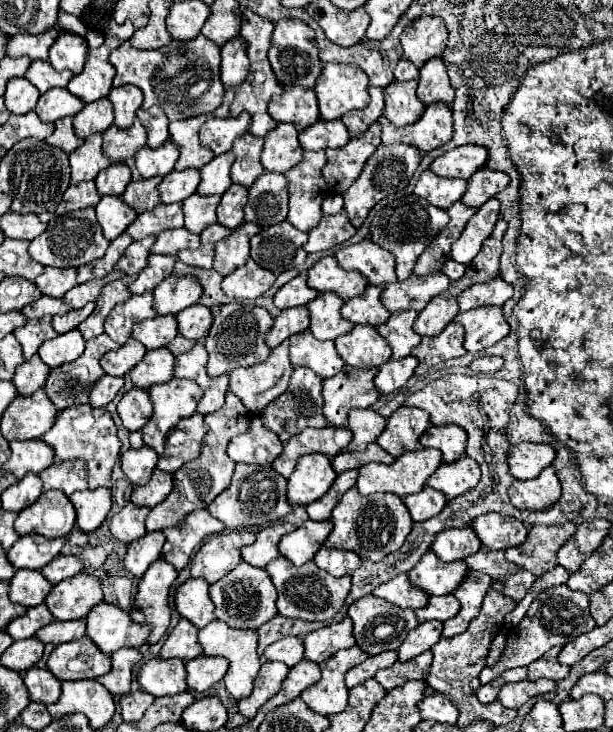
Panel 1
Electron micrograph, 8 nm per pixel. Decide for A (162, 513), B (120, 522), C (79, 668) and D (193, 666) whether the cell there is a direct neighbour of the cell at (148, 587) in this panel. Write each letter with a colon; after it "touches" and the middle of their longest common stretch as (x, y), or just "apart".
A: apart
B: apart
C: apart
D: apart

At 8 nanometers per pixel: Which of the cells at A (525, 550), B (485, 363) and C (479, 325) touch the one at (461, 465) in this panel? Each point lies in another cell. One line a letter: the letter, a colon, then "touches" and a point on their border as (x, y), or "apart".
A: apart
B: apart
C: apart

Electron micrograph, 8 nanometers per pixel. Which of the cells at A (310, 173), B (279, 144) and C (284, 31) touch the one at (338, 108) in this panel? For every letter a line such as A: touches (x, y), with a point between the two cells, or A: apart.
A: apart
B: apart
C: touches (318, 76)

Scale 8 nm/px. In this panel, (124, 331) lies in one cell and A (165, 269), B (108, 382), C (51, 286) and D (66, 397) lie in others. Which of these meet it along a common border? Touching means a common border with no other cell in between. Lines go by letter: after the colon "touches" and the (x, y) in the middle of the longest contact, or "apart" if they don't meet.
A: touches (141, 293)
B: apart
C: apart
D: touches (111, 339)

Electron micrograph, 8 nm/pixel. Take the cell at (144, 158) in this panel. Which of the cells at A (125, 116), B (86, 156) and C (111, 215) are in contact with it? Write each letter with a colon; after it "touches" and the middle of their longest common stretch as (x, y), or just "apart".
A: apart
B: apart
C: apart

